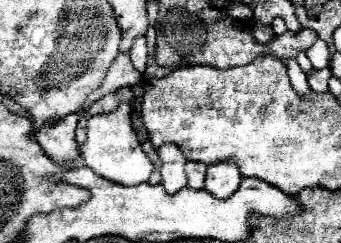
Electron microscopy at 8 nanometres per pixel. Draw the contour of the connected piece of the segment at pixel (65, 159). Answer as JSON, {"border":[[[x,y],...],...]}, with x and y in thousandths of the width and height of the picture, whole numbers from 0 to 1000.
{"border":[[[205,469],[176,510],[152,510],[152,527],[123,527],[106,560],[135,642],[170,675],[211,675],[235,650],[229,584],[217,568],[217,535],[235,477]]]}

